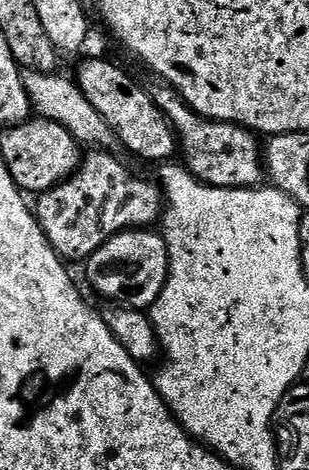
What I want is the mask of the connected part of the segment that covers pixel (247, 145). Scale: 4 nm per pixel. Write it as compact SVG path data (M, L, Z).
M167 106L165 112L180 140L180 155L186 158L184 166L187 171L213 187L256 187L263 182L262 163L258 160L260 143L257 143L259 140L255 132L235 123L215 123L212 119L203 119L190 107L177 106Z

